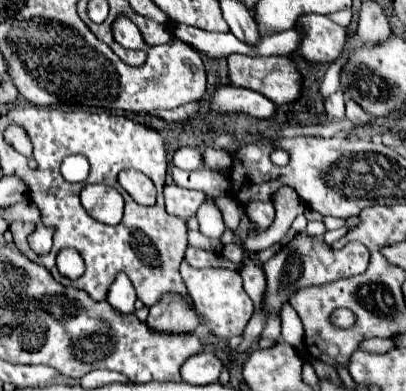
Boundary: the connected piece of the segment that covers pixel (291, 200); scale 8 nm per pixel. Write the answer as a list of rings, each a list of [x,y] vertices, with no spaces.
[[[287,185],[281,187],[279,193],[273,195],[273,205],[277,209],[277,217],[275,217],[273,225],[261,235],[247,235],[245,237],[245,247],[253,253],[259,253],[263,249],[273,247],[275,243],[279,243],[287,235],[293,219],[305,211],[305,205],[299,201],[297,191]]]

